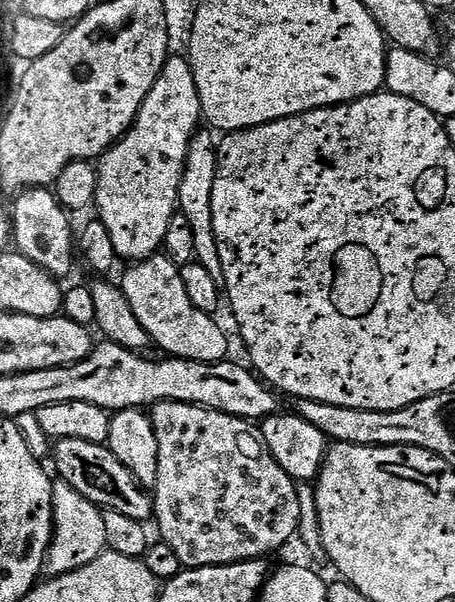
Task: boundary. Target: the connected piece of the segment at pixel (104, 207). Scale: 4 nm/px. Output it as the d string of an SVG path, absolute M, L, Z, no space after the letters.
M168 57L162 76L157 84L153 84L149 96L145 96L145 104L141 104L141 112L136 116L135 123L128 128L127 135L97 162L99 179L94 209L99 210L98 221L109 228L109 237L113 239L116 255L120 259L128 258L126 261L131 264L154 258L160 253L165 232L169 232L169 220L173 220L179 209L179 189L187 153L195 131L201 126L203 109L191 63L186 57L175 57Z

